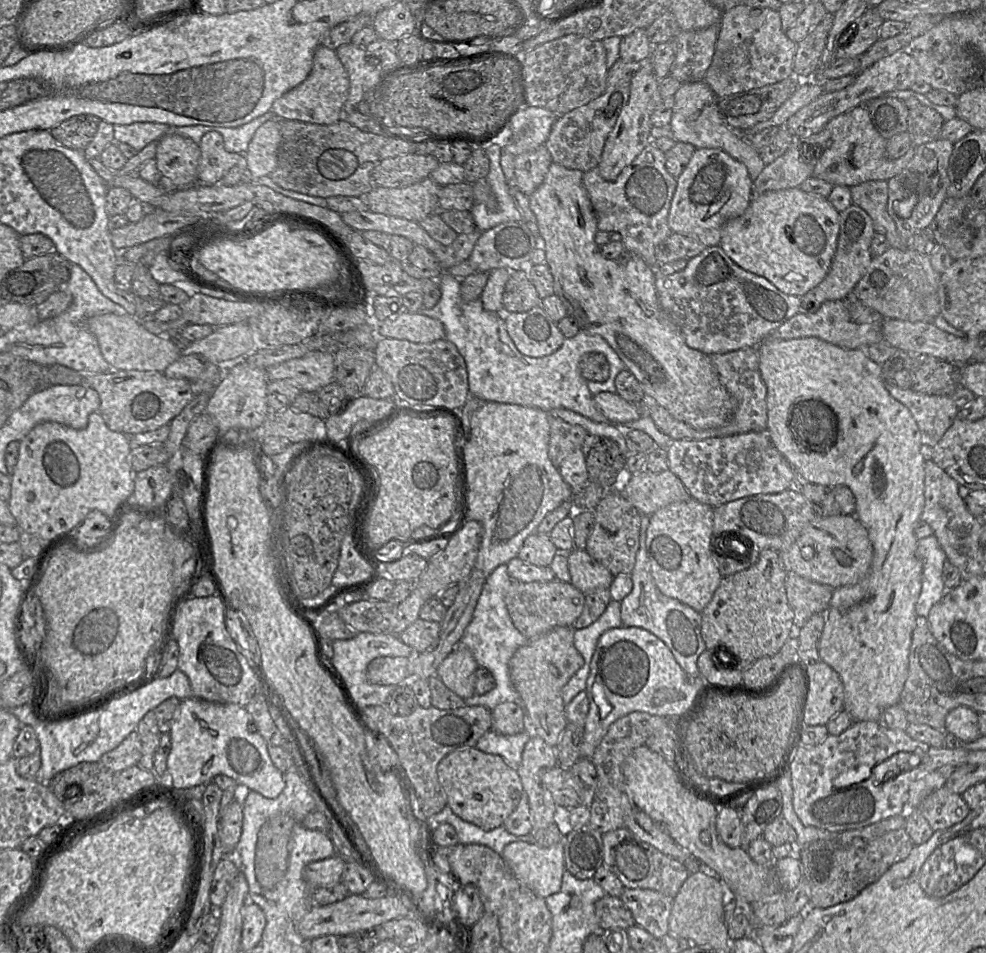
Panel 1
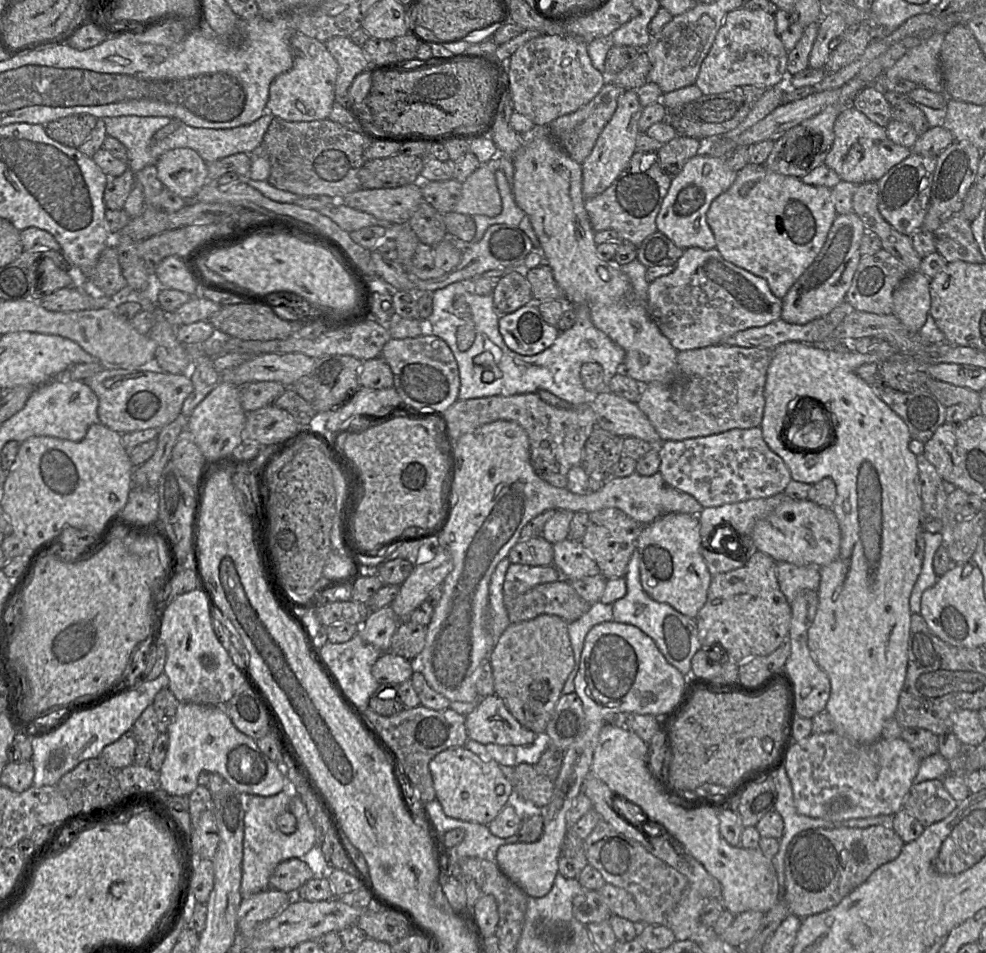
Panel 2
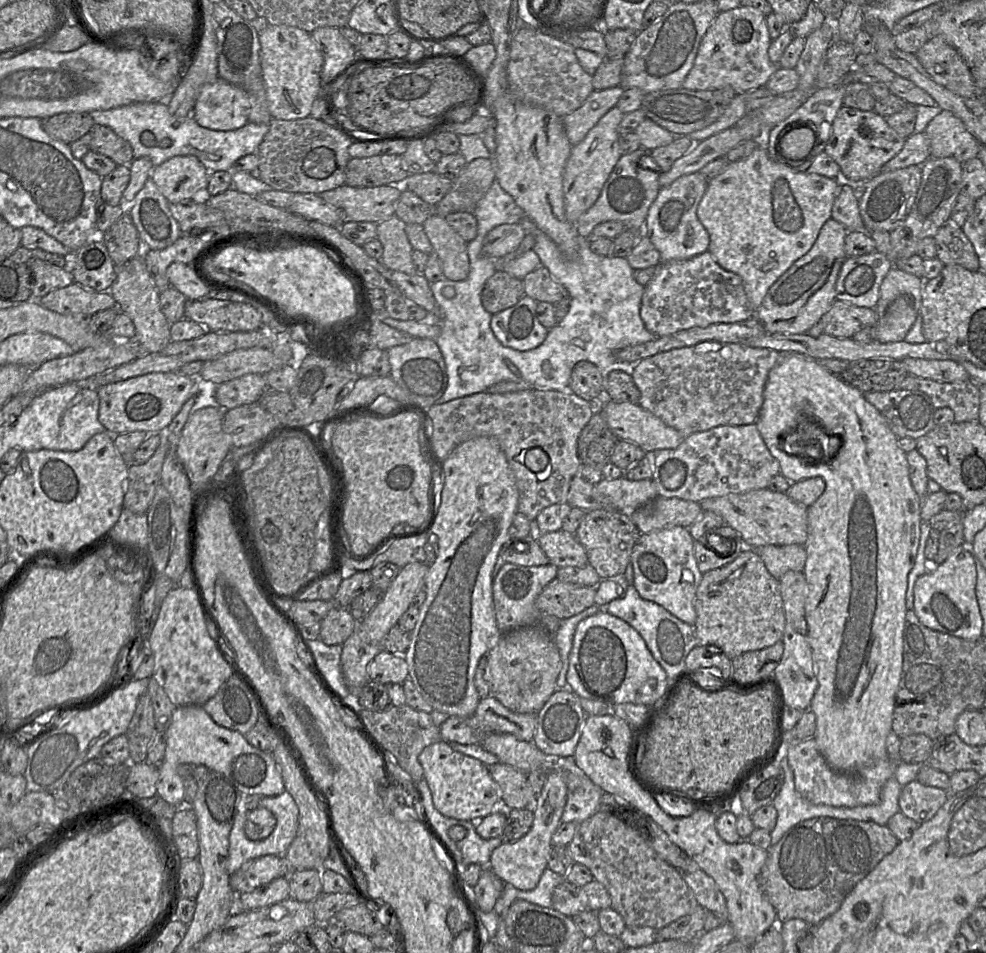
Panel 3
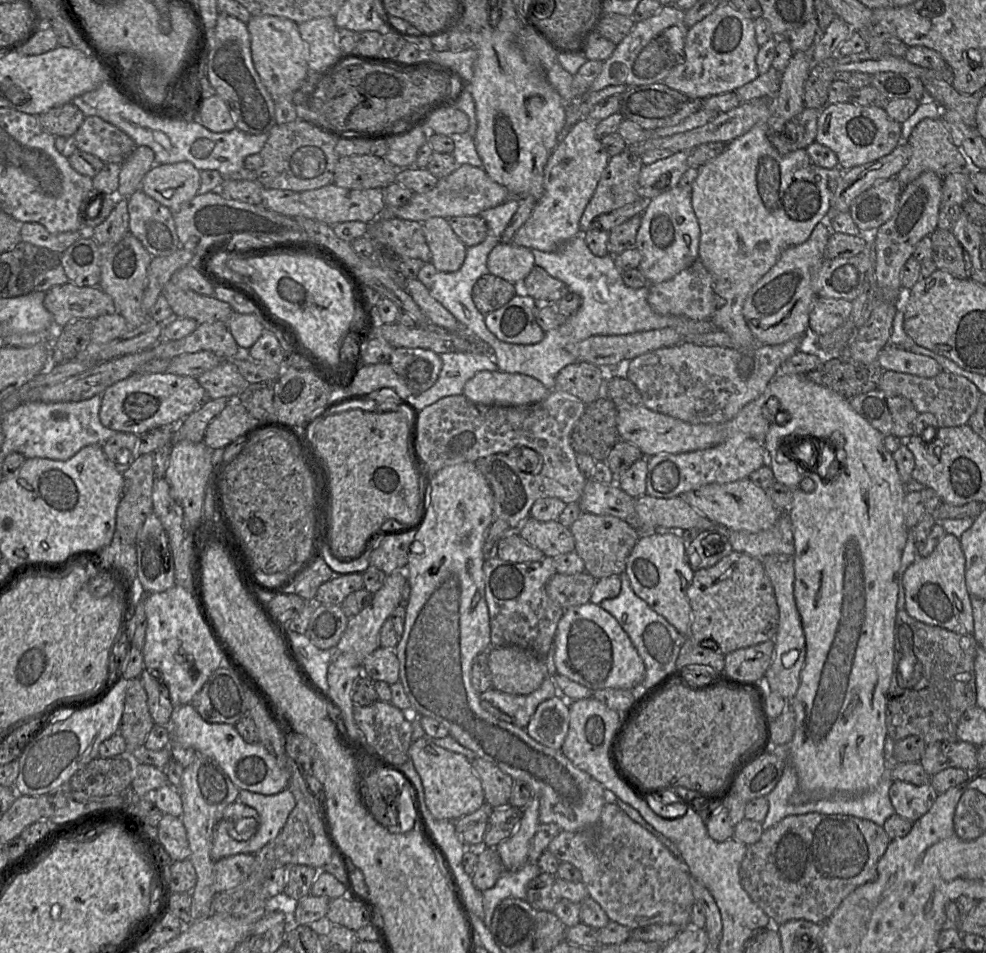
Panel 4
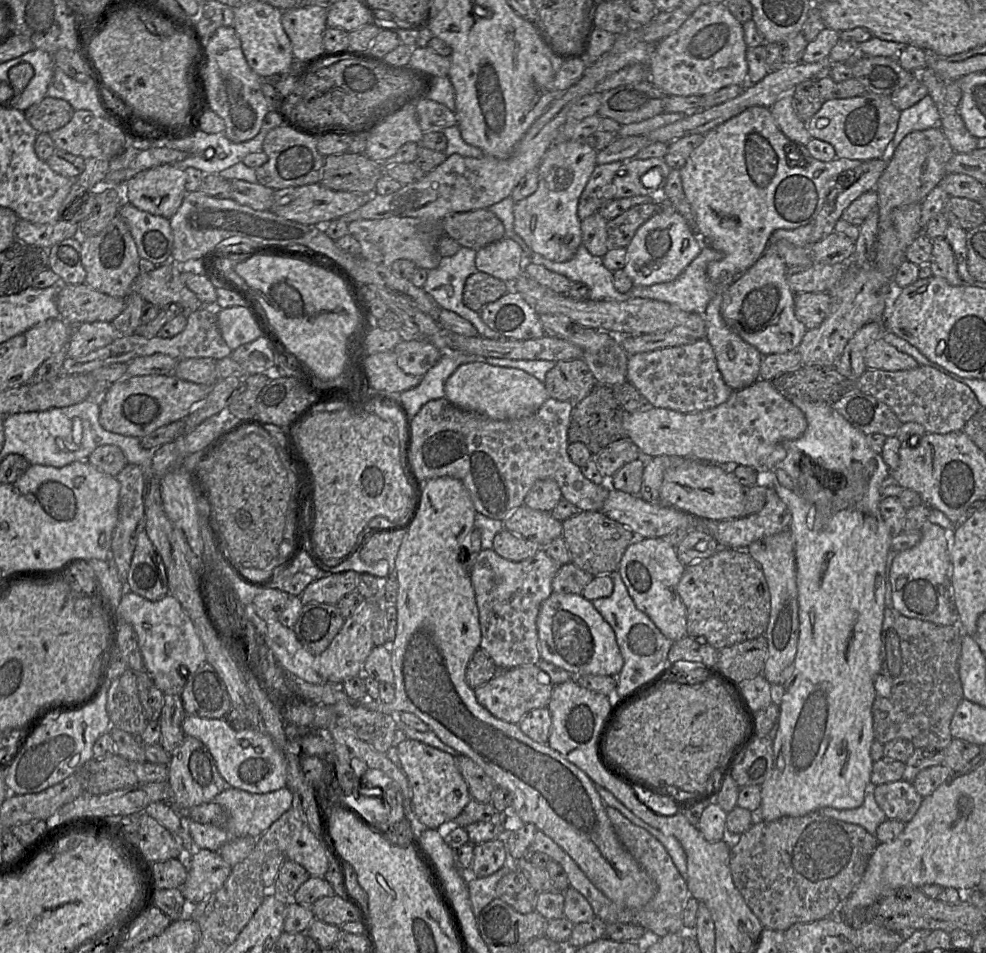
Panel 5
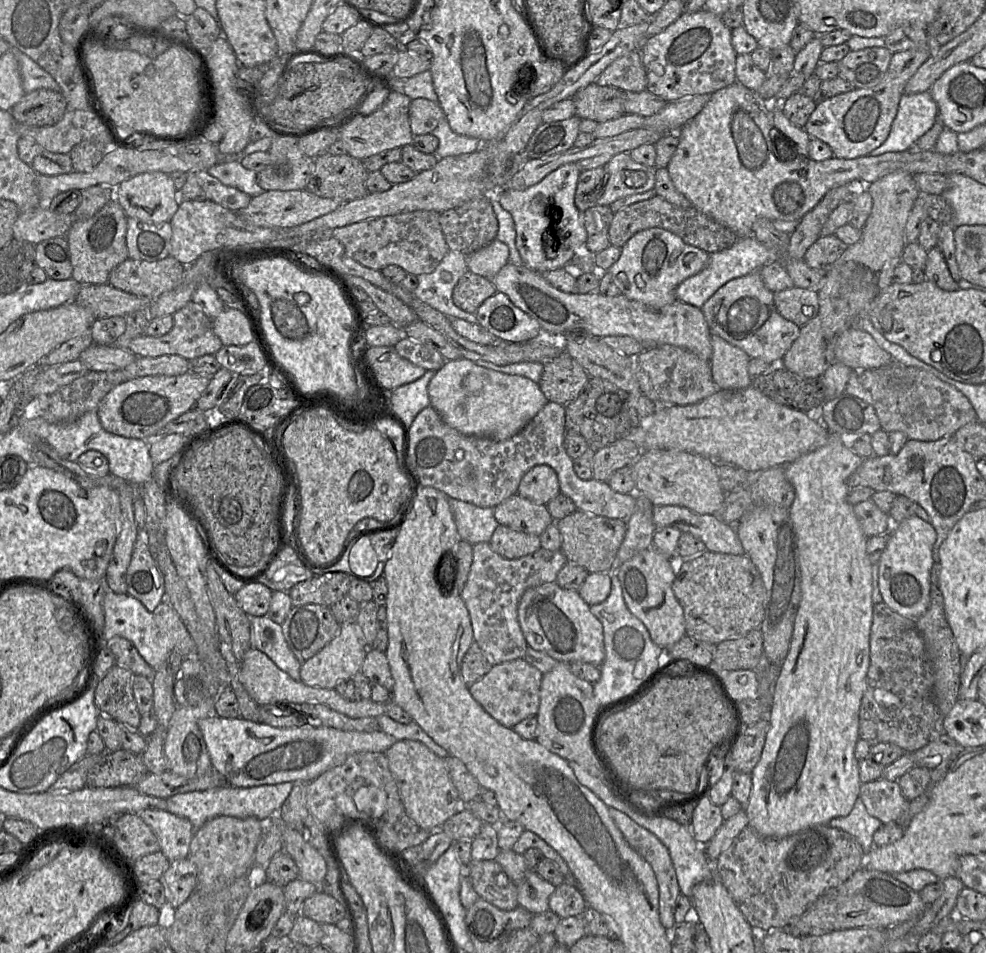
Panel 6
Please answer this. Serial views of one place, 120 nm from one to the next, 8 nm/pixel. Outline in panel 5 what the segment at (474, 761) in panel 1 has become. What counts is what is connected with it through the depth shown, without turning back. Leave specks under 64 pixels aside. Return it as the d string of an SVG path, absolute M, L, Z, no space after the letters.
M406 739L396 746L401 770L412 791L413 811L426 829L437 829L444 837L466 805L471 801L467 783L459 772L455 757L414 739Z

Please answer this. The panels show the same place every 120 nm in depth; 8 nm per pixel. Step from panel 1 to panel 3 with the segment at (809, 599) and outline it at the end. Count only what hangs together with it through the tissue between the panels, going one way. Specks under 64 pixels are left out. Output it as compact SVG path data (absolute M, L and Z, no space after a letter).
M791 544L784 546L765 545L759 548L750 548L750 549L756 549L757 553L763 560L770 574L777 580L779 580L787 571L792 570L803 572L804 570L807 559L807 553L804 545L800 544Z

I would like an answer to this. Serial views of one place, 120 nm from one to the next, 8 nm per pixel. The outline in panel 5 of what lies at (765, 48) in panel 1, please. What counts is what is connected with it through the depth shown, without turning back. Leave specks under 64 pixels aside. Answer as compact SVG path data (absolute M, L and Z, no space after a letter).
M725 3L702 4L674 33L655 44L648 62L649 80L669 96L704 96L724 87L746 86L748 64L747 45L742 23L730 13Z

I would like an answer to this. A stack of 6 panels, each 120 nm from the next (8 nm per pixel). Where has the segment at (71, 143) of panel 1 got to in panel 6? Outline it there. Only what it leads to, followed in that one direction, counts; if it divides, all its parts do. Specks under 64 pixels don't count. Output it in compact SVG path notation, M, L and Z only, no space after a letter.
M37 89L26 93L10 110L18 123L28 126L51 126L67 111L67 103L60 92Z

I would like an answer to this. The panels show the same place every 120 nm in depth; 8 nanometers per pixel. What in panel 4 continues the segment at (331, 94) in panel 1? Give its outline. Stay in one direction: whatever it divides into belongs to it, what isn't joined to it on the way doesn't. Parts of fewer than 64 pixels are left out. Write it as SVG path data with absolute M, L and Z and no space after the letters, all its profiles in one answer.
M271 15L252 16L246 24L250 34L253 64L274 102L277 125L298 120L293 95L302 86L309 72L309 47L300 35L299 24Z

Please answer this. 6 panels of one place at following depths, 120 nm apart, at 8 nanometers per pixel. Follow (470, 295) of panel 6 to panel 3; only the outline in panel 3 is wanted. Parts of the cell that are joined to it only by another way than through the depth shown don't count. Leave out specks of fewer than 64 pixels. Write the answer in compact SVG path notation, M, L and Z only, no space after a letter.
M496 271L484 284L481 303L487 312L494 315L516 305L524 295L523 279Z

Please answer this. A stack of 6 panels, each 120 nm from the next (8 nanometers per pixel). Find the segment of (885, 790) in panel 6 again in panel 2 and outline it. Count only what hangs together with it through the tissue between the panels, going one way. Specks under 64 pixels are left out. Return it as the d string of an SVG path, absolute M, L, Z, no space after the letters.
M942 779L914 783L906 795L903 808L925 828L944 820L958 802L944 787Z

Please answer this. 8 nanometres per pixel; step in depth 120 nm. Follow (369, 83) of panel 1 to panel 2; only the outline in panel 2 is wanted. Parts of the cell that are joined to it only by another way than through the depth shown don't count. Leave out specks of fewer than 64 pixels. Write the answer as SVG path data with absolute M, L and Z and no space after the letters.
M333 37L324 44L339 66L335 96L336 102L343 104L344 94L355 85L357 75L369 65L369 61L362 47L355 45L349 37Z

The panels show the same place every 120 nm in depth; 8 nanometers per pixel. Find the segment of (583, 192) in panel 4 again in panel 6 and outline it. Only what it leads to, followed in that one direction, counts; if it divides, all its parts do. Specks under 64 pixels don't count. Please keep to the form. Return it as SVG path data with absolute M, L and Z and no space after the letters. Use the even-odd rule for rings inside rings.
M568 163L525 190L502 188L496 192L499 203L512 216L516 230L515 246L528 269L542 273L563 268L583 250L587 234L582 213L574 204L580 172L575 163ZM552 231L555 240L551 243Z

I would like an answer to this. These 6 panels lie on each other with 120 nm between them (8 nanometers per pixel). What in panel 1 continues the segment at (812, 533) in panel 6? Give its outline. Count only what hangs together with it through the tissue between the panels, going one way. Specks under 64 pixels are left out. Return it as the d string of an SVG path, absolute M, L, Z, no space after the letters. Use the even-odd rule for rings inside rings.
M805 337L789 340L766 338L759 346L759 370L767 387L767 433L777 448L794 469L797 477L805 482L823 485L829 488L847 486L851 489L855 500L856 518L868 531L868 536L873 547L873 557L868 573L856 584L835 588L829 607L826 611L826 621L818 644L821 659L831 666L839 675L844 687L844 709L855 722L878 721L882 712L900 701L900 696L908 676L909 652L912 641L912 633L916 626L917 614L915 604L919 597L922 585L922 562L917 556L918 539L915 537L914 528L920 521L924 508L924 458L921 454L922 437L917 422L909 409L896 400L885 388L882 379L881 364L878 364L866 355L864 349L844 349L837 345L826 342L817 337ZM810 405L819 405L824 409L824 419L833 431L833 441L825 448L811 448L807 434L811 429L804 432L807 424L807 414Z

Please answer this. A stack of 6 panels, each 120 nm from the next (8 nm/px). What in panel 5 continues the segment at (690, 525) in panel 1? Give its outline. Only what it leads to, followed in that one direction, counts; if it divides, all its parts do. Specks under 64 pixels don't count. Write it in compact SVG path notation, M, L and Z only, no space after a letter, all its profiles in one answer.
M637 538L627 547L619 564L620 573L628 593L636 607L645 613L671 641L686 637L686 608L677 590L678 583L684 573L682 564L673 547L664 538Z

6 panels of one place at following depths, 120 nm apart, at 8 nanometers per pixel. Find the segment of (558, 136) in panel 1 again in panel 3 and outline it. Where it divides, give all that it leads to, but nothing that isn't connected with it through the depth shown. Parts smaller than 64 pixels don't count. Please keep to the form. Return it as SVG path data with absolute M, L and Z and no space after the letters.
M620 86L593 91L580 108L564 116L563 124L572 146L579 144L607 112L616 107L624 89Z

